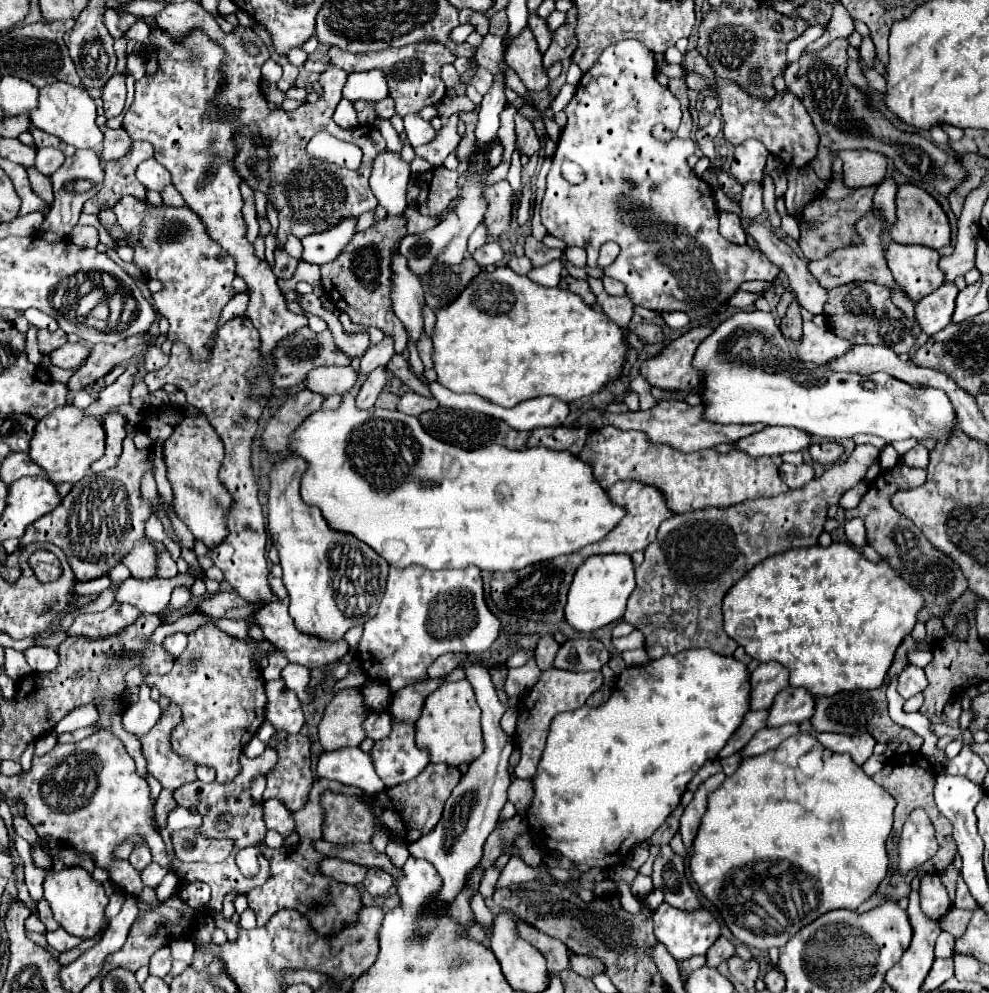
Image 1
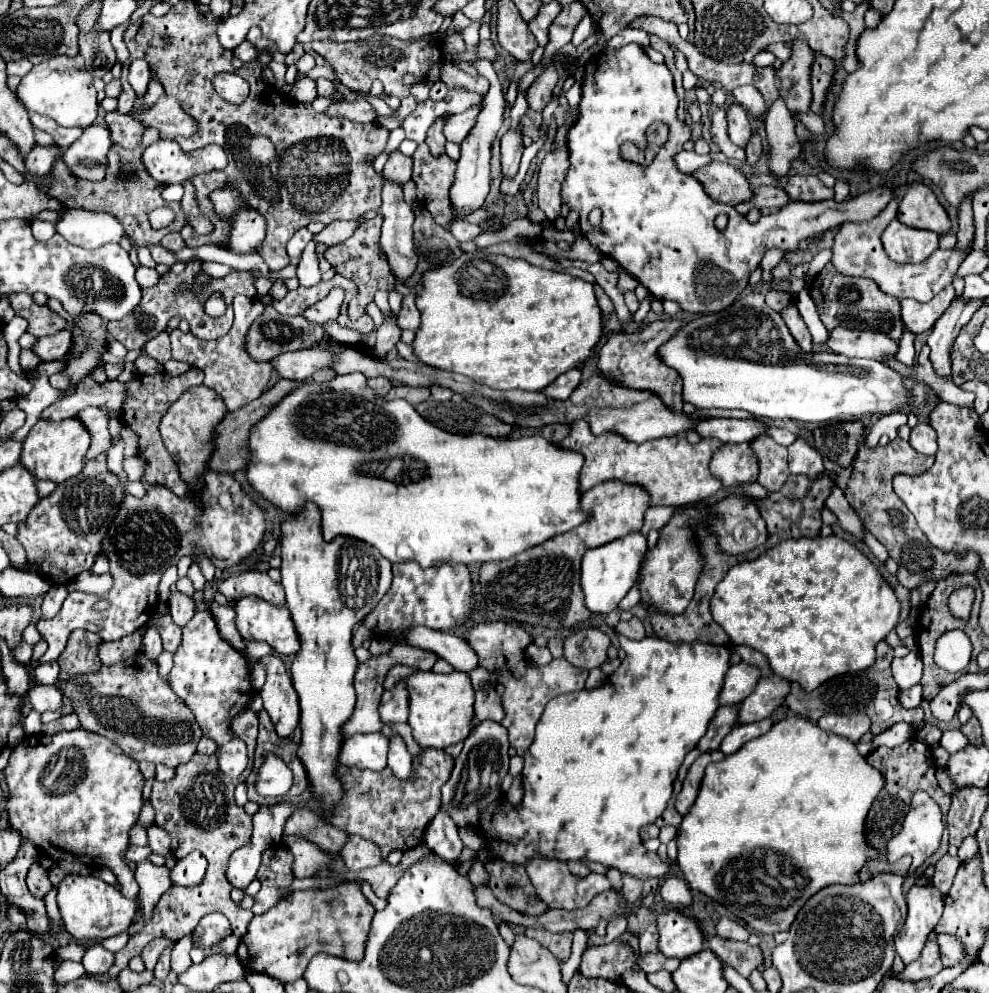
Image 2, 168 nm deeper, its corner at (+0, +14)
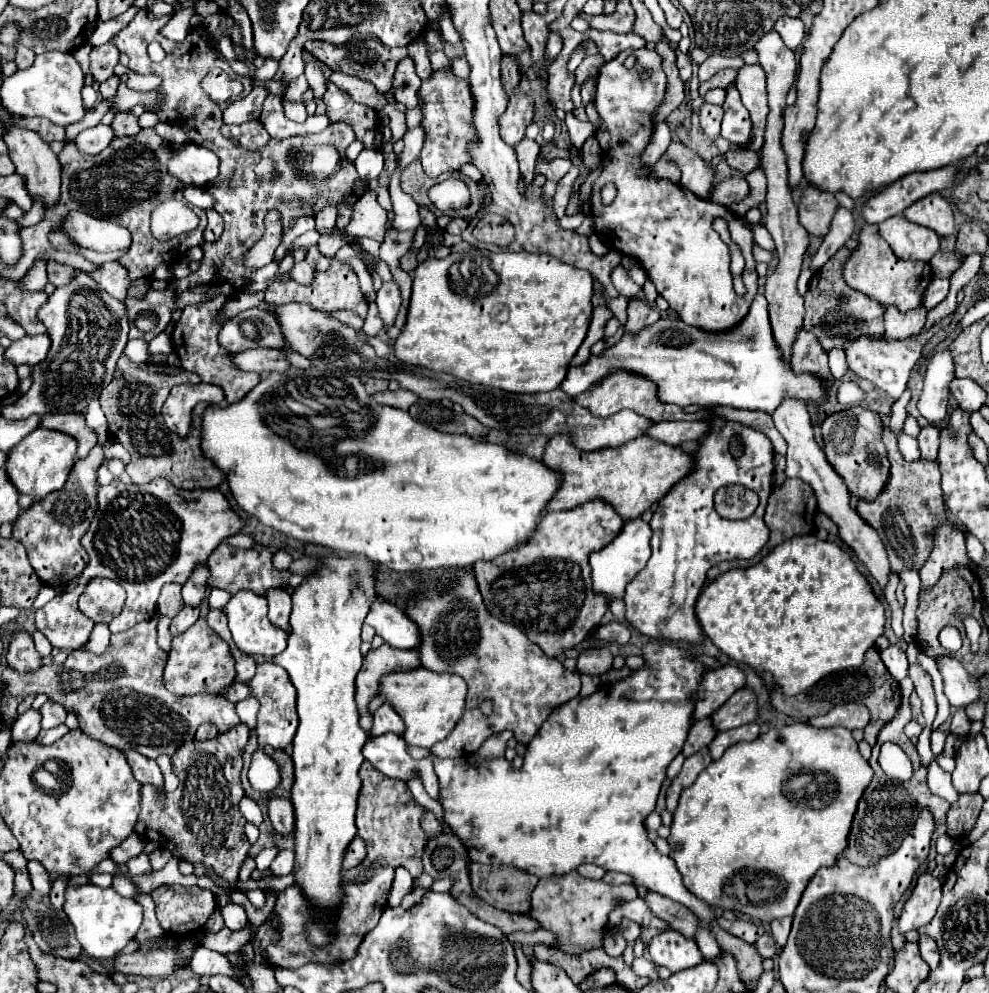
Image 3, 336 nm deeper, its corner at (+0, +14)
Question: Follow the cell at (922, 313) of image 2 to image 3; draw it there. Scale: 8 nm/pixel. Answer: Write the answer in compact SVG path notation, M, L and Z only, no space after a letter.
M885 307L885 339L907 339L917 335L925 325L927 311L923 307L899 313L895 307Z

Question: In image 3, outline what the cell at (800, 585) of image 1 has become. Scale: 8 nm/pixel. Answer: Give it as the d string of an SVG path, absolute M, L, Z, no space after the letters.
M801 535L801 537L793 537L791 541L785 541L783 545L777 545L767 557L763 557L763 561L759 561L753 567L747 569L731 569L723 575L719 575L715 581L707 583L703 587L703 591L697 597L695 603L695 615L699 625L703 627L703 631L707 633L707 637L713 641L715 647L719 647L727 657L731 657L737 663L745 663L749 665L755 675L763 675L763 673L771 673L773 675L773 683L779 685L783 689L783 695L791 697L791 695L799 695L801 691L809 689L811 685L815 685L821 677L833 673L833 671L841 671L841 669L849 669L849 667L859 667L863 663L865 651L869 647L875 645L875 639L883 635L883 627L885 627L885 609L881 605L881 601L873 595L867 579L859 573L855 561L835 543L831 541L821 541L815 535Z

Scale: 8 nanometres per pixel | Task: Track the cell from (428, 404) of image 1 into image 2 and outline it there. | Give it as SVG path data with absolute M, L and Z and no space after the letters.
M393 385L393 389L385 395L385 399L405 399L409 401L411 405L417 405L421 401L427 401L429 399L429 387L409 387L409 385Z

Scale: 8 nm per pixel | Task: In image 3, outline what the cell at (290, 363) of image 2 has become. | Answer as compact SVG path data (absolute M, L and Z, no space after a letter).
M247 349L247 353L231 355L231 361L235 361L237 369L255 371L259 375L265 375L271 371L283 373L291 367L291 363L285 359L285 353L279 349Z

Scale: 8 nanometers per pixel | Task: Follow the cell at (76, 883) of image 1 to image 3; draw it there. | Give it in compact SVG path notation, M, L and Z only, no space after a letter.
M91 883L79 889L67 889L63 909L75 927L83 951L95 959L113 959L117 953L121 953L125 945L135 939L143 919L143 909L133 899L117 895L111 887L101 889Z

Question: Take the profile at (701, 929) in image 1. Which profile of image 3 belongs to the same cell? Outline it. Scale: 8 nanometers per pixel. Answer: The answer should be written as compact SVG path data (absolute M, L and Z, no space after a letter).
M663 931L649 943L651 961L659 967L667 967L671 973L695 967L703 961L693 939L683 937L679 931Z

